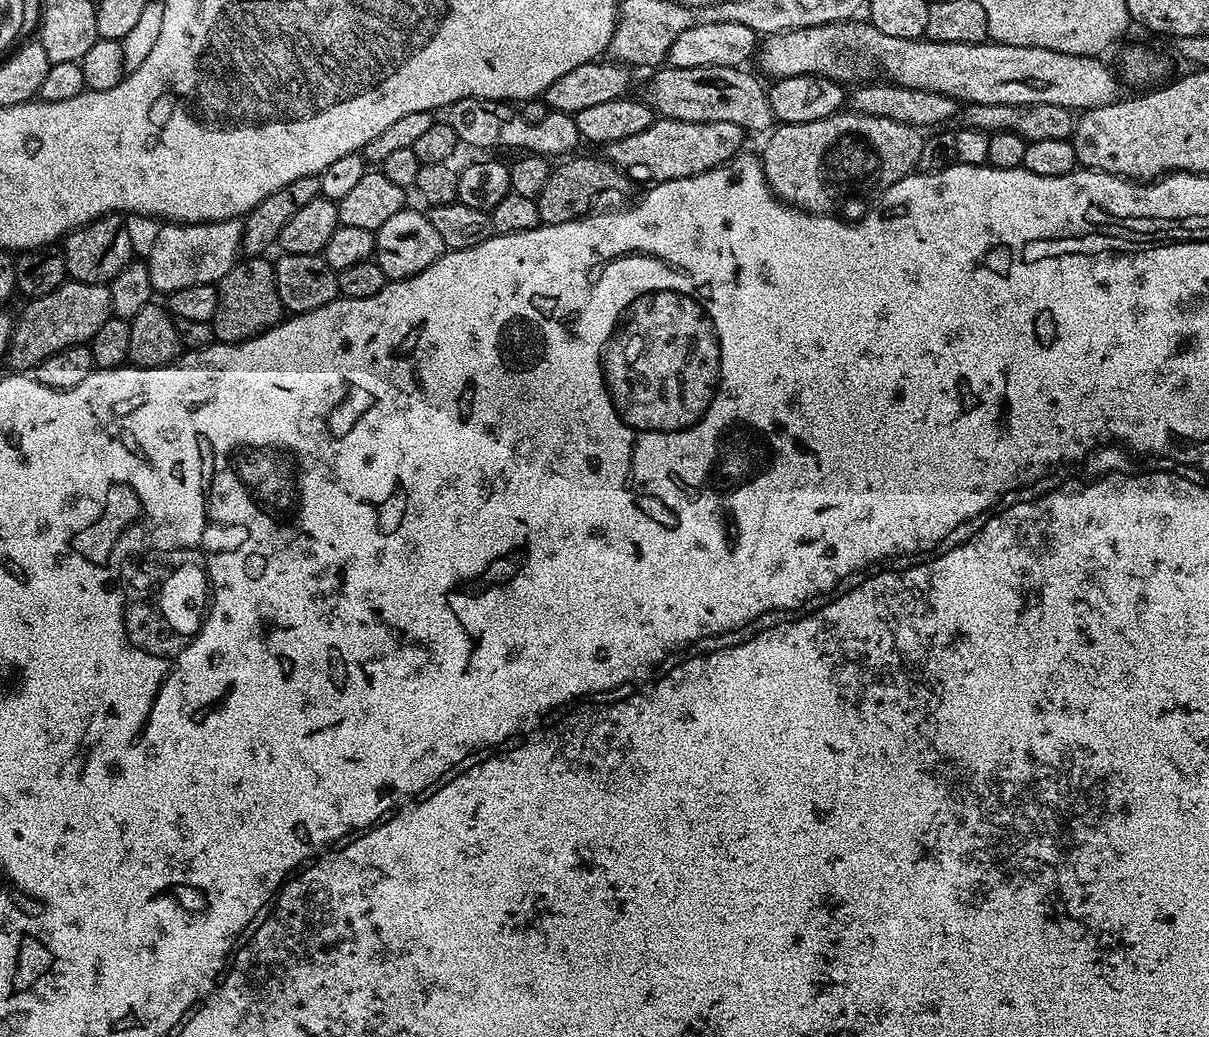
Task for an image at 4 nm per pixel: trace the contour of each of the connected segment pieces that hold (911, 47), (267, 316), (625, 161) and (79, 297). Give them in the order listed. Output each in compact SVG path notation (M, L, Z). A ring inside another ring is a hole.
M841 22L823 24L813 28L803 28L793 32L780 32L769 36L759 45L759 71L765 77L781 80L798 74L828 76L831 80L849 82L868 82L880 71L884 71L885 81L910 86L914 90L930 90L934 94L946 94L957 102L970 104L1041 104L1050 102L1050 106L1062 106L1073 110L1087 110L1106 106L1121 99L1121 81L1117 73L1103 64L1103 59L1095 56L1062 54L1058 50L1046 50L1034 46L1010 46L985 42L982 44L940 44L937 40L907 40L890 38L867 22Z
M266 256L247 257L237 261L216 285L218 307L212 329L219 343L238 344L283 319L284 311L274 282L274 262Z
M656 118L641 133L618 138L618 142L607 145L606 159L624 174L641 168L649 176L649 181L677 180L728 163L741 155L744 139L744 128L734 126L734 122L678 122Z
M69 279L58 290L37 300L28 300L15 321L12 343L8 346L6 363L12 370L31 370L42 358L58 354L66 346L88 344L101 330L103 323L112 318L112 303L108 284L83 284Z

